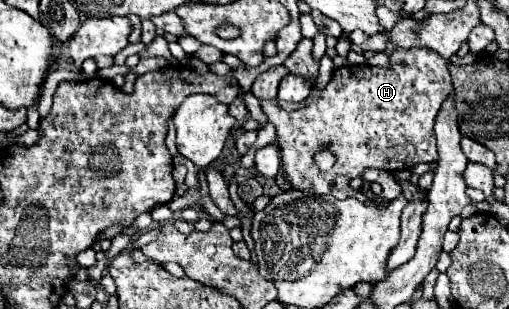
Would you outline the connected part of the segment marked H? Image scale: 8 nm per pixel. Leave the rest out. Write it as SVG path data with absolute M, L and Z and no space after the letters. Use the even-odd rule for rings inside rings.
M425 47L397 49L389 57L389 69L369 67L369 65L345 65L333 71L331 81L321 93L319 101L297 109L285 111L277 105L277 99L261 99L261 109L267 119L277 127L277 139L281 145L281 169L285 181L295 189L313 191L315 195L333 195L335 199L345 199L347 195L359 195L349 187L349 179L359 177L365 167L377 167L385 171L413 169L419 163L429 163L437 159L433 121L435 115L451 91L451 75L447 61ZM321 145L329 145L337 155L337 163L331 171L317 171L313 167L313 155Z

